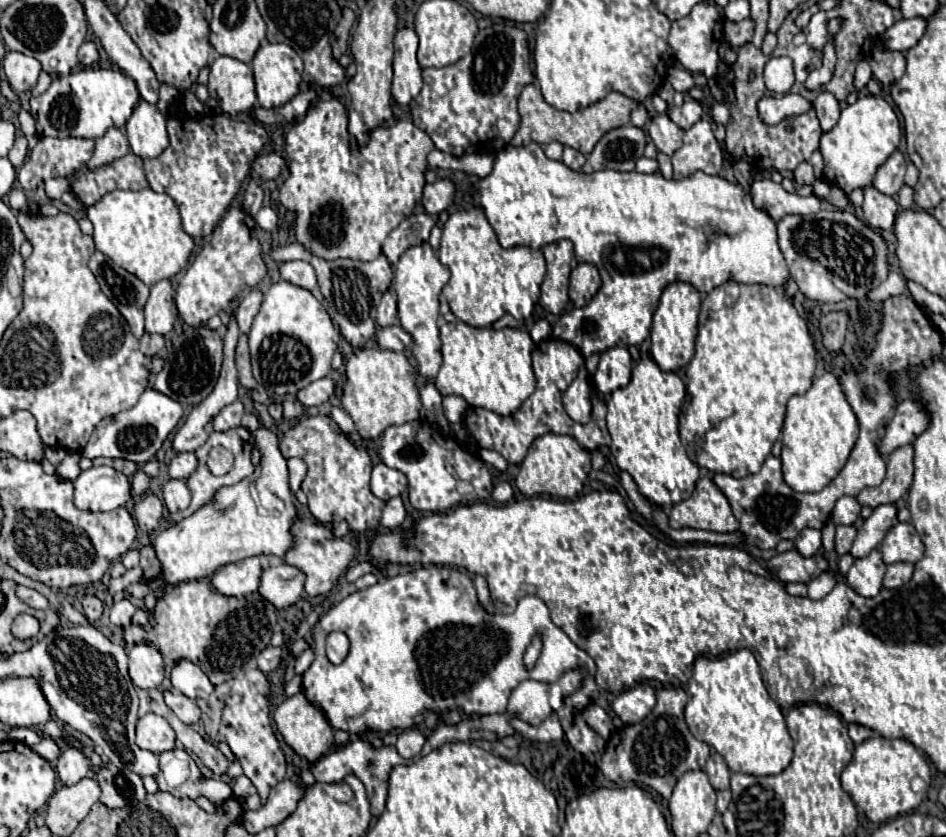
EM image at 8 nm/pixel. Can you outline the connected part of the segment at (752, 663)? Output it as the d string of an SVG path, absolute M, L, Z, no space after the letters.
M739 649L721 659L699 657L693 665L693 681L697 685L697 691L689 695L689 701L685 707L685 721L693 737L715 747L715 751L727 761L727 767L731 771L749 773L749 775L779 775L791 763L793 741L789 737L785 717L779 705L769 697L761 681L759 665L749 649Z

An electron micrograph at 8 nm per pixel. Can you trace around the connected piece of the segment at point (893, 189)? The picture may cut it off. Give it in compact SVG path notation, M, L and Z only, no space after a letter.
M895 151L877 171L873 179L873 187L879 189L881 193L887 195L897 195L899 189L903 187L903 177L905 177L905 159L899 151Z

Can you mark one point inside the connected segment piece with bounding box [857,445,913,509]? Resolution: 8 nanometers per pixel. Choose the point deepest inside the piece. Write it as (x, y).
(899, 475)

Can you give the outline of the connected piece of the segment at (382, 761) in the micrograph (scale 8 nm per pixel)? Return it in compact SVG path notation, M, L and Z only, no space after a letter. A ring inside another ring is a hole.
M353 741L347 743L343 747L333 749L329 755L325 755L323 759L319 759L315 763L313 775L319 783L339 783L343 781L343 777L349 775L349 771L353 771L353 775L365 785L367 789L367 797L371 806L371 813L373 817L379 817L385 809L387 800L388 776L391 769L399 765L399 763L409 763L409 759L403 759L395 747L381 747L381 749L373 749L367 741ZM379 755L379 757L377 757ZM385 755L385 757L383 757Z

